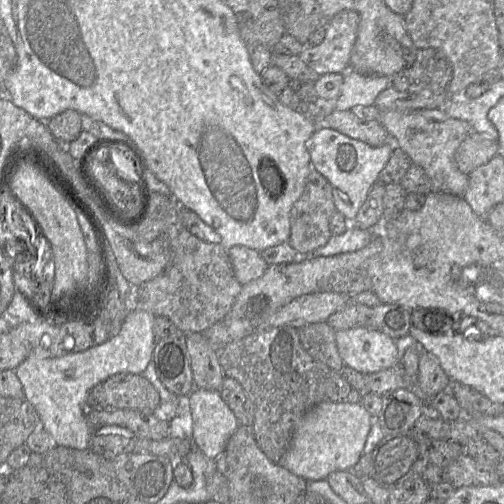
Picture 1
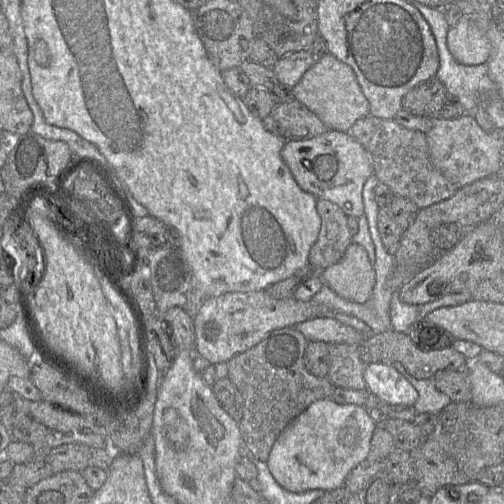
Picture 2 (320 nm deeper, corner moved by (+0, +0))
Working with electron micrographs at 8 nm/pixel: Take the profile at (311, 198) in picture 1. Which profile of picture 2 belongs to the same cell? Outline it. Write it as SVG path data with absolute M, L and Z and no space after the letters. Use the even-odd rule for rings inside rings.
M317 199L317 212L321 228L316 242L310 249L308 261L313 269L325 270L344 256L352 244L346 214L335 203Z

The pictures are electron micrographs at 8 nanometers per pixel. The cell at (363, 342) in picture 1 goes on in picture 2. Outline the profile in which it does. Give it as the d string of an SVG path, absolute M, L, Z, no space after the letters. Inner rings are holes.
M367 364L364 369L367 391L390 405L414 406L418 392L392 364Z

